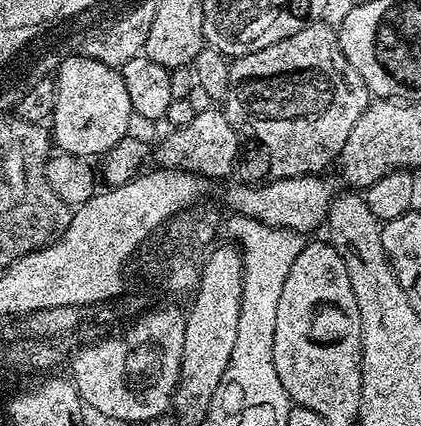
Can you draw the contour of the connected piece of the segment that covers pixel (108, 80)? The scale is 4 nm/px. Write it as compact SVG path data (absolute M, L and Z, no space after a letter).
M75 58L70 62L65 62L64 70L57 72L55 81L57 103L51 119L51 133L52 141L58 151L80 156L92 156L91 154L103 156L112 146L119 144L119 140L126 138L128 121L131 120L134 112L131 108L131 96L127 96L127 84L123 84L120 69Z

